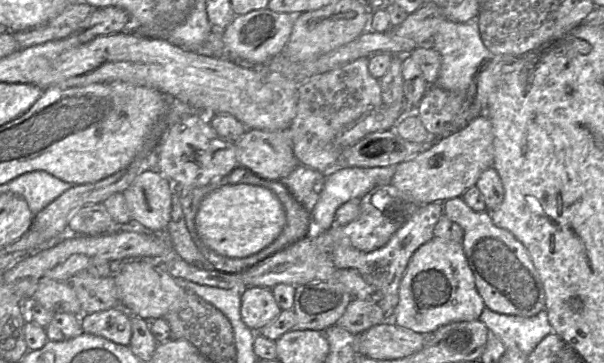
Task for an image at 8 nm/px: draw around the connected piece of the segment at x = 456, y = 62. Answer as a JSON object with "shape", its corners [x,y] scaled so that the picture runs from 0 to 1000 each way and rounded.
{"shape":[[[790,50],[770,63],[730,58],[714,99],[714,121],[704,127],[715,129],[730,154],[730,185],[720,234],[752,253],[773,251],[800,174],[816,157],[796,110]]]}

